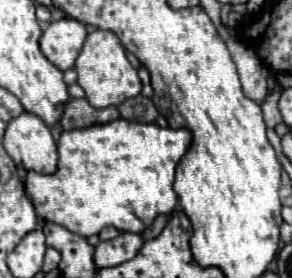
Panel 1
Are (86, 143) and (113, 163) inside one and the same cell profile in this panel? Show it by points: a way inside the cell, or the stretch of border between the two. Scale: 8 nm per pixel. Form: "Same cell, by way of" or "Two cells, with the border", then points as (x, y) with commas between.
Same cell, by way of (102, 151)

